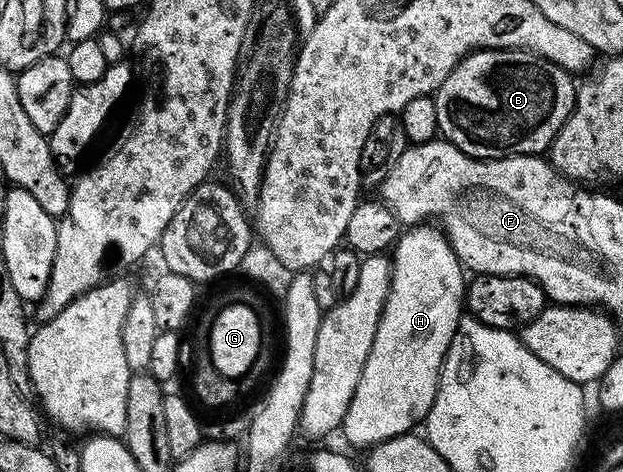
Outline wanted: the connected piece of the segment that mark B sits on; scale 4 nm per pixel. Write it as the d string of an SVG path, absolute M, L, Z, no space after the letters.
M475 49L463 57L432 96L438 132L445 140L469 157L499 161L501 157L537 157L549 150L574 109L576 81L556 63L527 49Z

